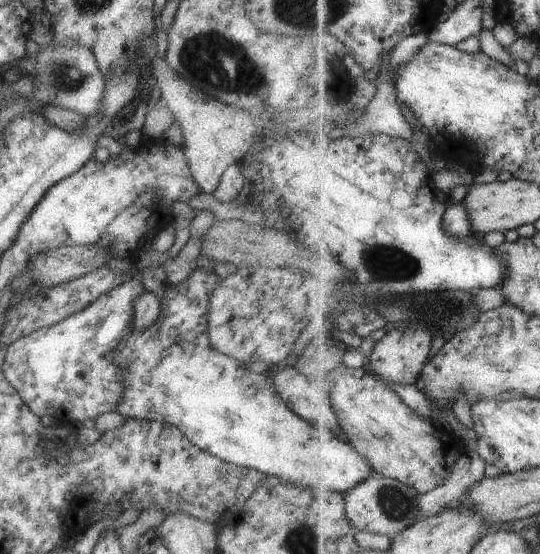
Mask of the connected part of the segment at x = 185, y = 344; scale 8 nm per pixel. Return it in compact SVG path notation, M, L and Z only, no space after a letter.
M195 267L175 286L165 283L163 293L159 300L160 312L158 316L143 329L134 329L120 339L114 348L111 350L111 363L120 371L121 379L123 382L123 389L116 401L115 411L123 416L124 420L153 420L156 422L163 422L171 424L200 450L209 452L211 455L216 455L220 460L235 464L236 466L248 467L251 469L259 470L265 475L277 476L282 482L298 484L300 486L308 487L309 489L330 489L333 491L345 494L346 491L353 489L359 485L363 480L366 480L374 473L373 466L368 464L368 461L355 449L355 446L342 440L335 432L328 430L326 427L318 428L313 427L309 422L300 418L295 412L292 412L288 405L278 396L278 393L273 387L273 377L269 373L251 373L248 371L247 364L236 360L234 357L226 356L218 352L208 340L207 335L207 312L208 301L211 292L218 284L219 276L213 272L206 272L202 267Z

